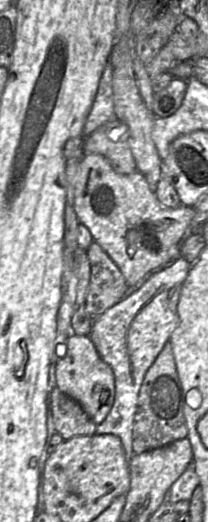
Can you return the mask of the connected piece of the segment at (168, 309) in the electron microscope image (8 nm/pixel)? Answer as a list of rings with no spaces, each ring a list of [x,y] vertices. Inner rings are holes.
[[[178,257],[151,273],[137,287],[131,287],[125,297],[104,313],[93,317],[89,337],[101,358],[111,367],[115,379],[113,405],[104,421],[96,425],[95,434],[119,437],[127,460],[134,455],[133,425],[140,387],[146,372],[179,324],[177,304],[191,265],[185,258]]]

